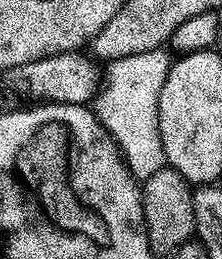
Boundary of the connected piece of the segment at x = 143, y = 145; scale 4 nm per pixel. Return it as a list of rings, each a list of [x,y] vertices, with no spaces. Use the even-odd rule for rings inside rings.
[[[165,47],[148,50],[144,54],[132,54],[128,58],[111,60],[105,65],[104,75],[92,99],[93,115],[98,117],[104,130],[114,140],[127,168],[139,182],[145,182],[152,174],[156,174],[156,170],[167,167],[164,146],[160,142],[158,103],[160,102],[160,90],[164,86],[164,78],[168,78],[171,63],[171,53]]]

